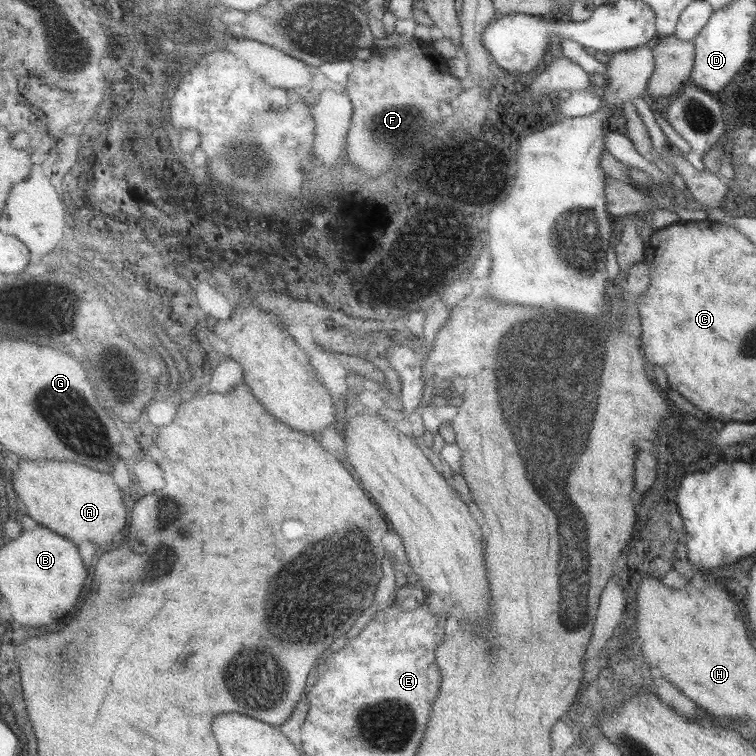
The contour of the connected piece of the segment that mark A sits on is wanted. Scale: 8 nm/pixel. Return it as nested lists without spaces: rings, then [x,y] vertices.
[[[19,459],[19,470],[15,470],[15,492],[21,498],[28,516],[38,525],[43,525],[61,536],[73,540],[77,546],[85,540],[94,544],[113,544],[115,536],[127,526],[127,508],[123,502],[123,494],[115,484],[113,474],[103,474],[101,470],[81,466],[75,462],[55,462],[55,460],[25,460]]]

